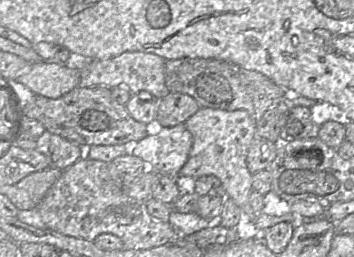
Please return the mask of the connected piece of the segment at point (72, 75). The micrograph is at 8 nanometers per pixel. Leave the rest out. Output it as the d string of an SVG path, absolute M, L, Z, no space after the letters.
M40 61L31 64L17 78L37 95L56 99L76 88L80 83L79 71L64 64Z

